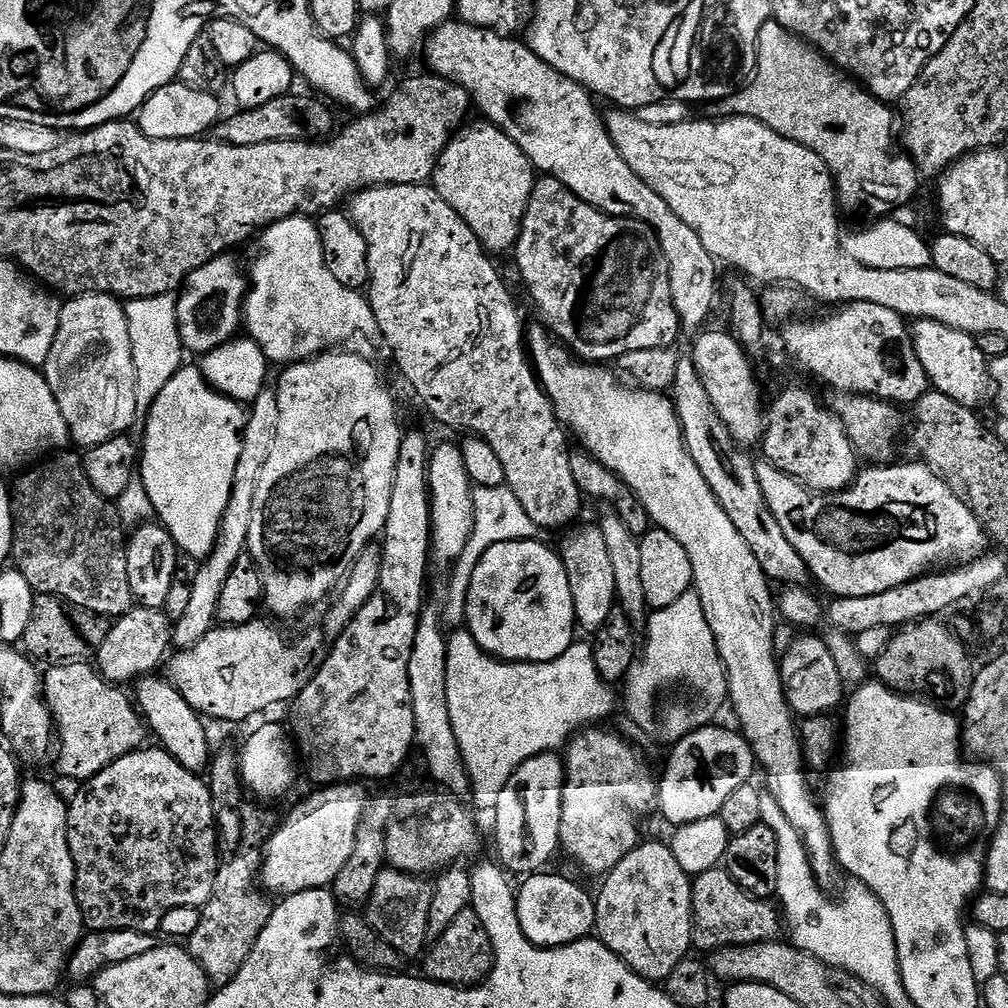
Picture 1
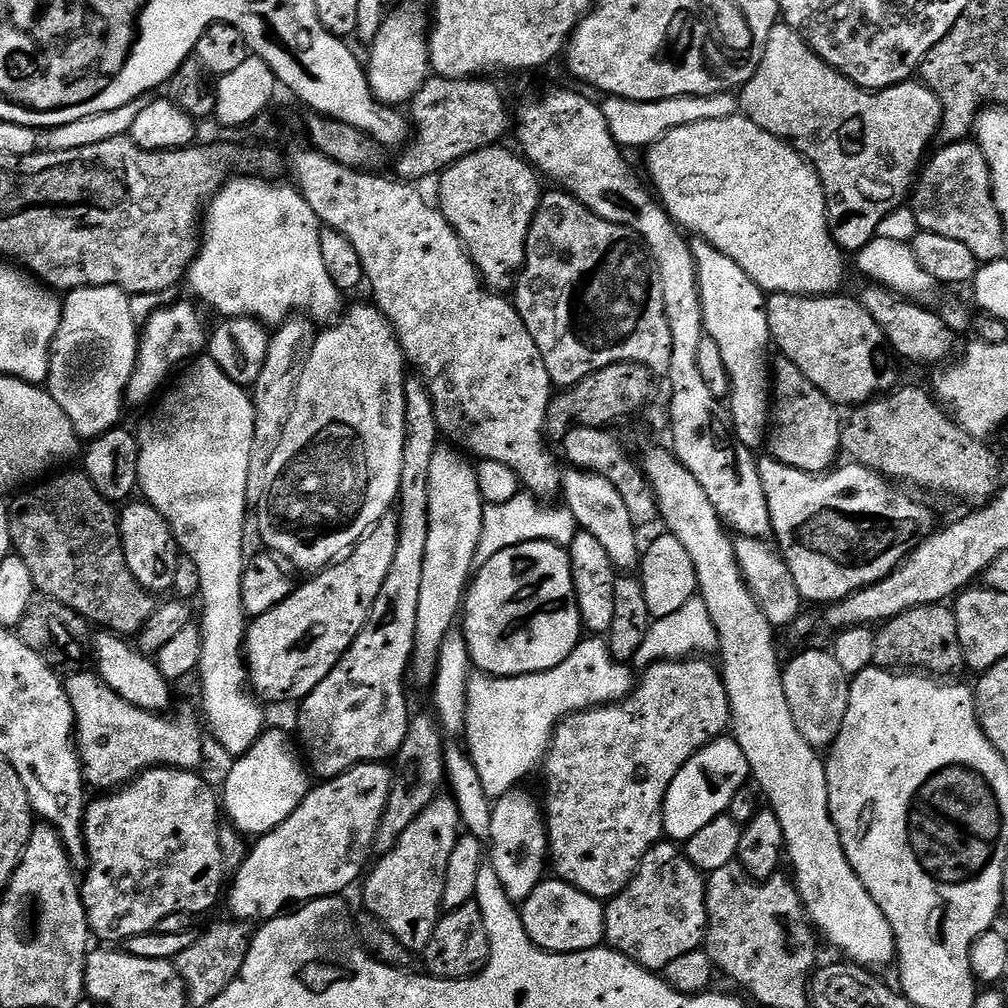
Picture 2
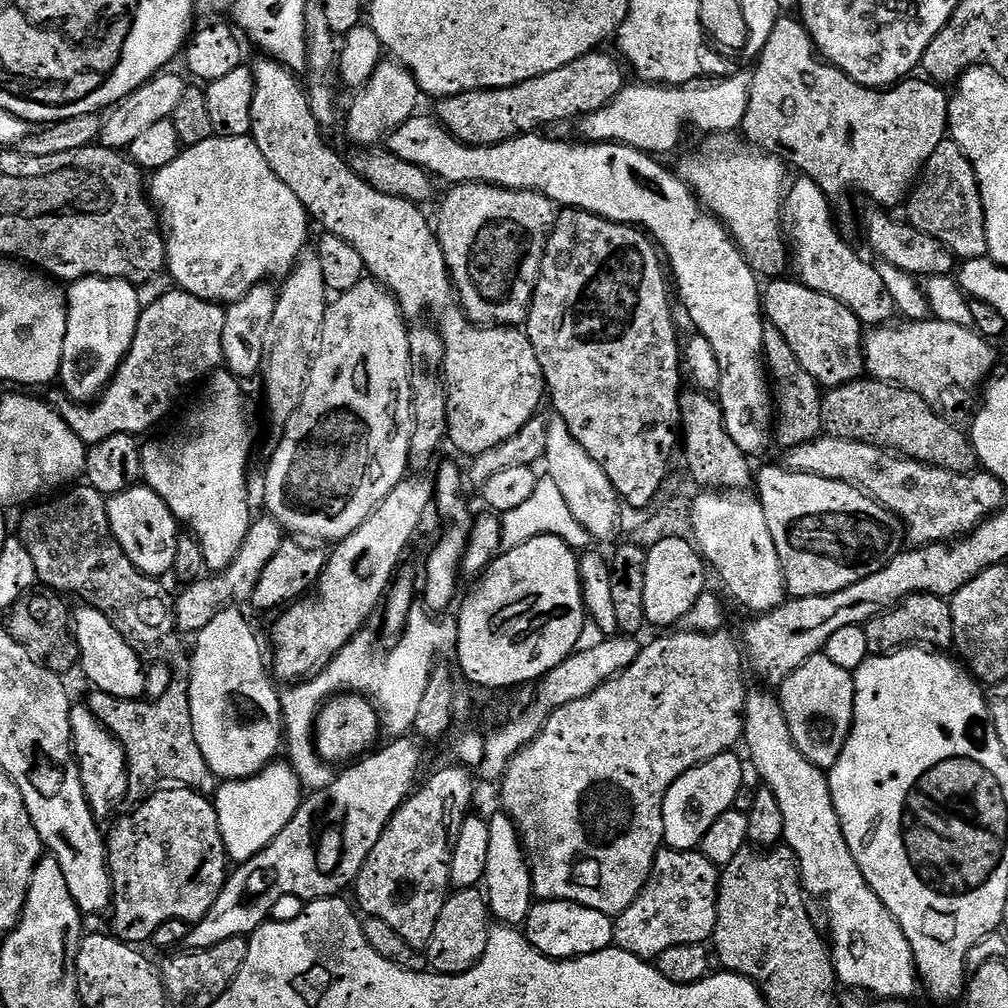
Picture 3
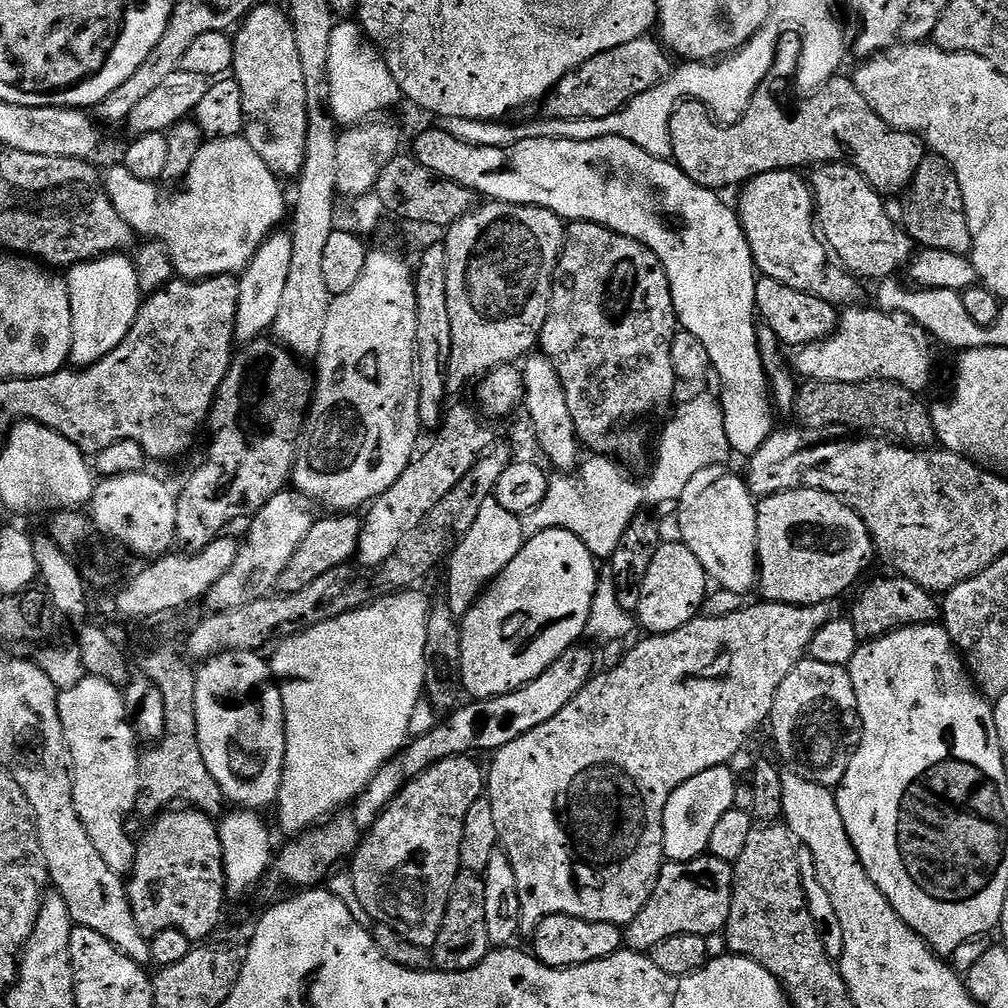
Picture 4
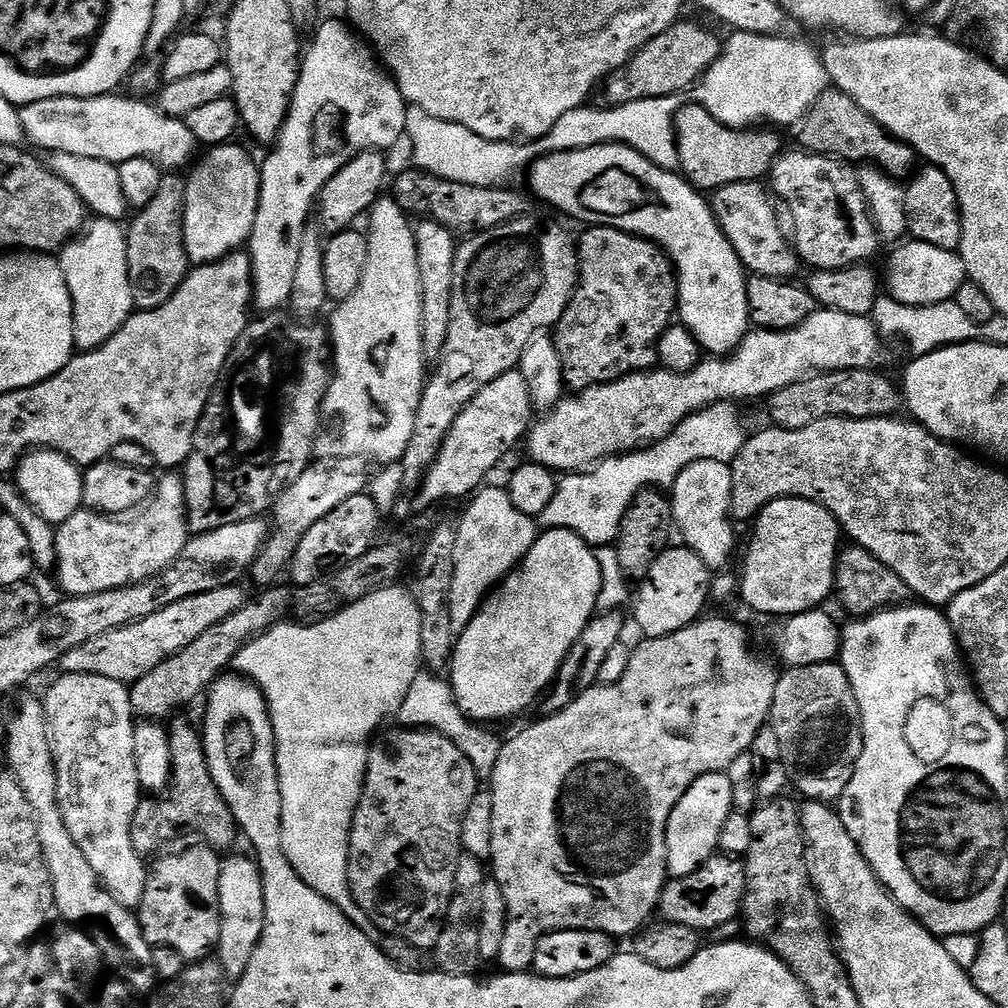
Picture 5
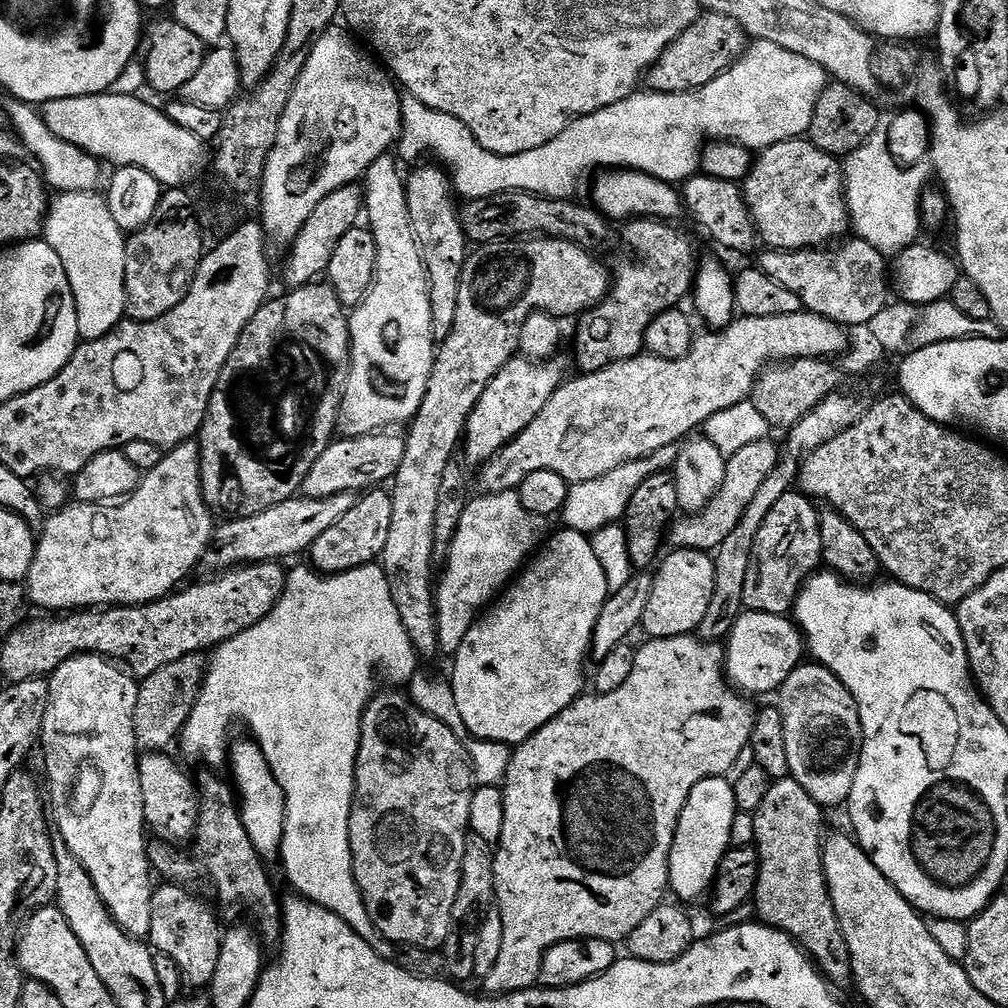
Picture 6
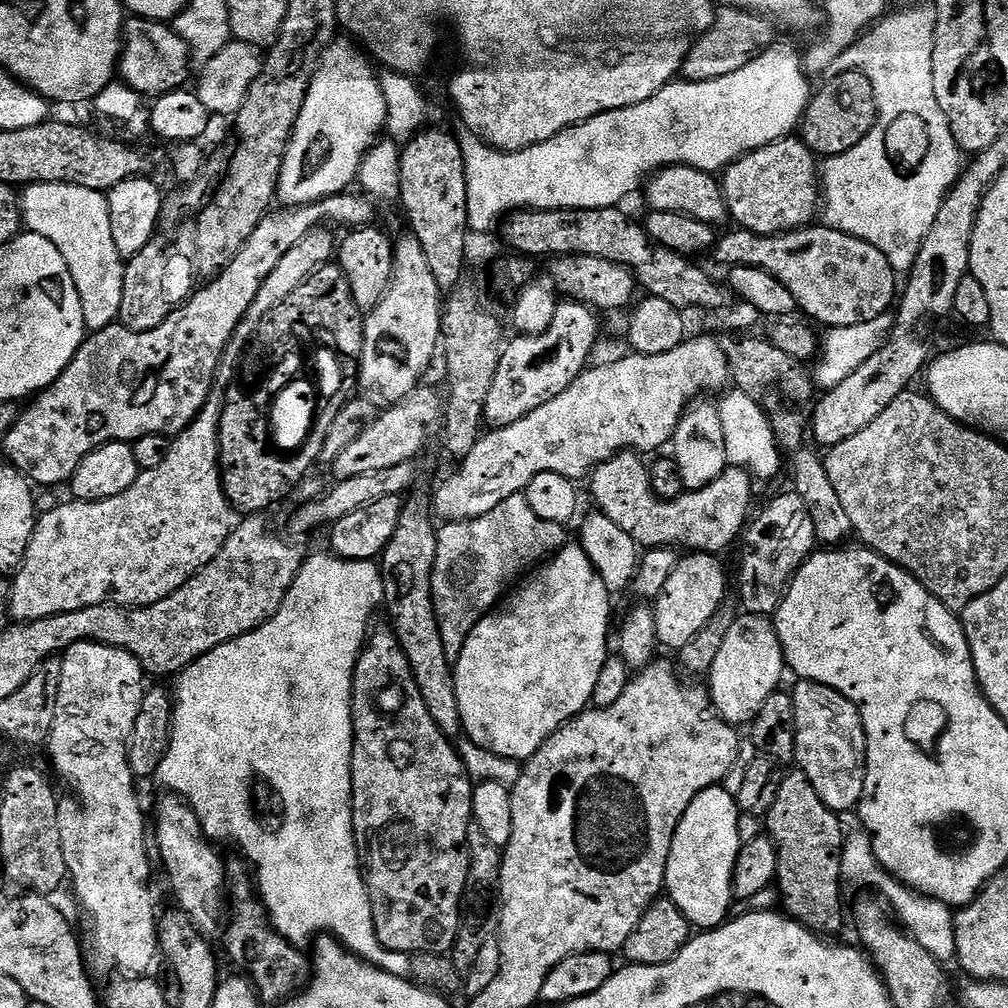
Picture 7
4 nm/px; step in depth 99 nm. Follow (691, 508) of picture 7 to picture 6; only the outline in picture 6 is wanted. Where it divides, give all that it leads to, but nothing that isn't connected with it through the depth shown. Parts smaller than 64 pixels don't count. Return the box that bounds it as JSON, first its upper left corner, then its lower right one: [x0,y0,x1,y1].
[670,439,781,553]

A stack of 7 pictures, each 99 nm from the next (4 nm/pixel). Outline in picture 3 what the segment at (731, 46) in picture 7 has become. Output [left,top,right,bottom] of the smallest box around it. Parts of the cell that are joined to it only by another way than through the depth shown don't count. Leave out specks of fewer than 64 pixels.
[434,51,626,146]

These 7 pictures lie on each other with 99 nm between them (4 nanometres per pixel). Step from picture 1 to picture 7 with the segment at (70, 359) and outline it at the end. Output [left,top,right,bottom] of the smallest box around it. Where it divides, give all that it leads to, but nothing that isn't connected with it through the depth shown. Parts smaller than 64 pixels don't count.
[19,184,126,333]

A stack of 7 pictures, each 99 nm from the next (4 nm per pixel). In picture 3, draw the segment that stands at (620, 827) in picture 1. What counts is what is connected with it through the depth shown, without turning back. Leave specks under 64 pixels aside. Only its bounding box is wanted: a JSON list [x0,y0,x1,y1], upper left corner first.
[498,630,749,918]

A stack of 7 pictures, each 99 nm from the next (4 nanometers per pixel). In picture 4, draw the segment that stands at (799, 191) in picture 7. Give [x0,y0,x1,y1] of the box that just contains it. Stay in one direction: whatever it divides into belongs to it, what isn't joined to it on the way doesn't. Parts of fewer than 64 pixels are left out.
[810,162,914,282]

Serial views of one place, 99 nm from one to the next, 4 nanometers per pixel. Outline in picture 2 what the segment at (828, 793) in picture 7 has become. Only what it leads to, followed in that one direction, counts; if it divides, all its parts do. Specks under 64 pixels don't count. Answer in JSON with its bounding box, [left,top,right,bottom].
[782,650,850,749]

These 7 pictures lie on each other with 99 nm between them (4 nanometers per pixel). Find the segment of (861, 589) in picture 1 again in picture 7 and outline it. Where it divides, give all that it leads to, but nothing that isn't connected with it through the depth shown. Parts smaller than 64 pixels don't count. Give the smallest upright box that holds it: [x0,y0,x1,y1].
[738,490,817,617]

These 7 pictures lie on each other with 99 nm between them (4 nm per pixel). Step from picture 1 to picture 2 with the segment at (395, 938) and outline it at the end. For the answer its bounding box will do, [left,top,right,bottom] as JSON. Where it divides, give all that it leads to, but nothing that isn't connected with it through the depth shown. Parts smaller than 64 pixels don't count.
[363,794,461,954]

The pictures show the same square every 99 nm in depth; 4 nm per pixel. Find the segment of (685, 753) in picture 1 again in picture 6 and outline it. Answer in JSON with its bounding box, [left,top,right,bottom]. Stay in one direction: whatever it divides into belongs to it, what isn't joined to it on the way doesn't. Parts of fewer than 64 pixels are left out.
[668,777,737,901]

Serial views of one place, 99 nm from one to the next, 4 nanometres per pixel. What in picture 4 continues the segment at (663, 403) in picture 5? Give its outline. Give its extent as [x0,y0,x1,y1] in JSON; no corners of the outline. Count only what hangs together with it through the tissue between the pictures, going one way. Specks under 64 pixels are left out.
[794,306,933,393]

